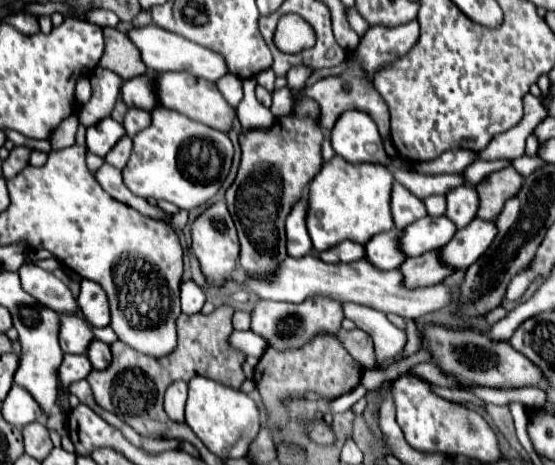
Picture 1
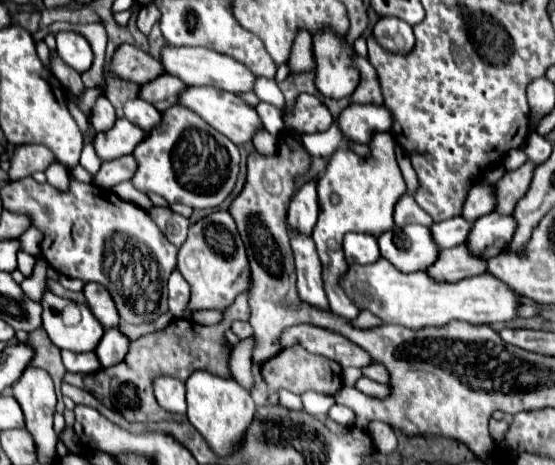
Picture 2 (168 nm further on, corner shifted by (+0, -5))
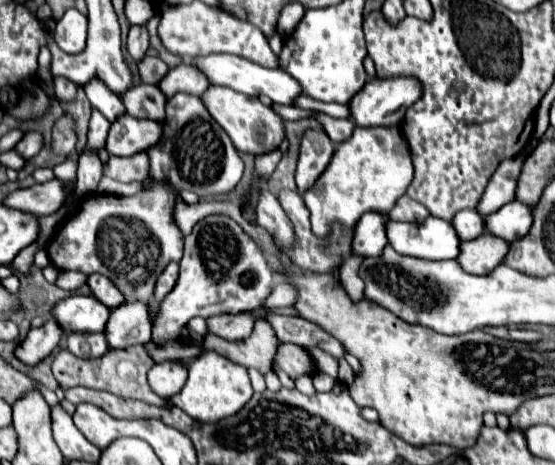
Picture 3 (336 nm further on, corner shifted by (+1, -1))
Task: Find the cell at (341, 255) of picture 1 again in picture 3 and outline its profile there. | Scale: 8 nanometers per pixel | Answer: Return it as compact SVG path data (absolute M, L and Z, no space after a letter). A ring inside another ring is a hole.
M375 212L363 214L355 226L351 254L361 258L367 258L367 256L379 258L379 254L387 246L385 222L387 222L387 216L379 216Z

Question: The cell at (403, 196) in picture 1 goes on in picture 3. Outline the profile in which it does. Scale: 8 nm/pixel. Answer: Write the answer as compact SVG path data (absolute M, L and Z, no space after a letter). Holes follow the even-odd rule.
M401 196L395 202L393 210L389 212L389 218L405 220L405 222L423 222L427 216L429 216L429 210L423 204L411 200L409 196Z

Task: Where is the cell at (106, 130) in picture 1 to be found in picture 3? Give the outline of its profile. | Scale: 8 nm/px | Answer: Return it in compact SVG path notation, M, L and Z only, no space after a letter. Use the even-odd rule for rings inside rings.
M129 114L119 116L109 130L107 152L111 156L131 156L145 152L161 138L161 122L131 118Z

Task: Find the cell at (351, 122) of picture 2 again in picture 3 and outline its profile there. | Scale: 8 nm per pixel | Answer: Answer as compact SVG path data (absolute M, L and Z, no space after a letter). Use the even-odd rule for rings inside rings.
M393 78L393 80L369 80L361 92L349 102L351 120L357 126L395 126L405 116L405 110L421 96L421 84L413 78Z

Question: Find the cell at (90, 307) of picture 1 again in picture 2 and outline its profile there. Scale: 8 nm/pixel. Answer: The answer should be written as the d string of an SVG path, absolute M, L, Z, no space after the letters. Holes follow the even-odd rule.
M96 282L86 284L84 294L86 294L86 302L88 302L92 314L102 322L104 328L118 326L118 310L116 310L114 300L110 298L108 290L102 284L96 284Z

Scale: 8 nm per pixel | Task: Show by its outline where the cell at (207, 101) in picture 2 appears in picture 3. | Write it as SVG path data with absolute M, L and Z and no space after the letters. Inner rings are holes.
M209 86L201 96L207 112L213 116L213 120L229 134L235 148L249 154L265 154L269 150L279 148L285 130L283 120L273 112L271 106L261 104L257 98L249 98L247 94L229 90L225 86Z

